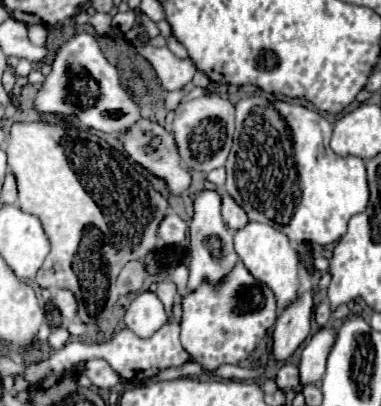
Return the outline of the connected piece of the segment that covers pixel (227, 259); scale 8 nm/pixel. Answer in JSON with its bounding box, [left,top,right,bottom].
[188,191,238,291]

